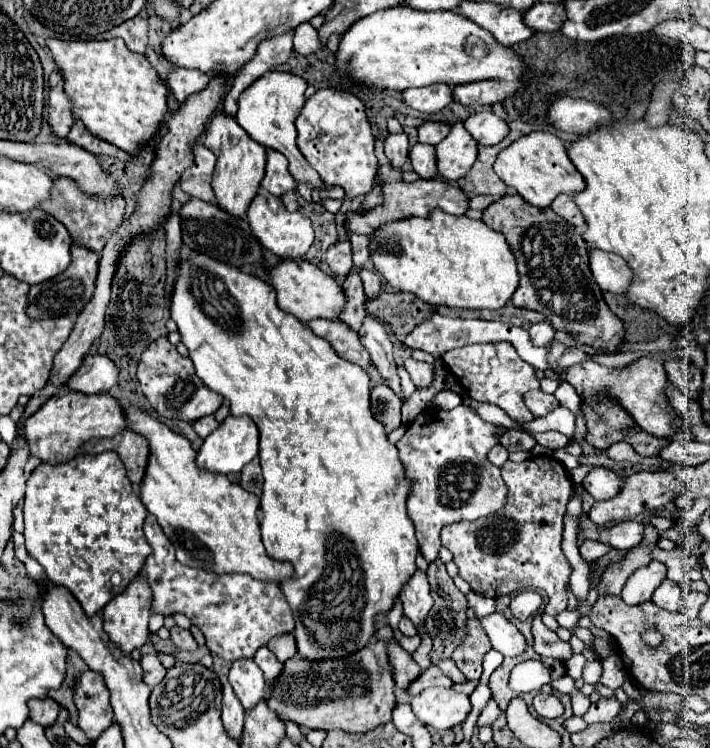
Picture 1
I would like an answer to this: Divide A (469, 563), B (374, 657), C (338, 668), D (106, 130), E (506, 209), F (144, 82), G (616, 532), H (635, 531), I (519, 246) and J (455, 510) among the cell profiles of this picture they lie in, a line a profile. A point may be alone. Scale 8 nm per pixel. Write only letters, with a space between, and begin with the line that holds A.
A
B C
D F
E I
G H
J

